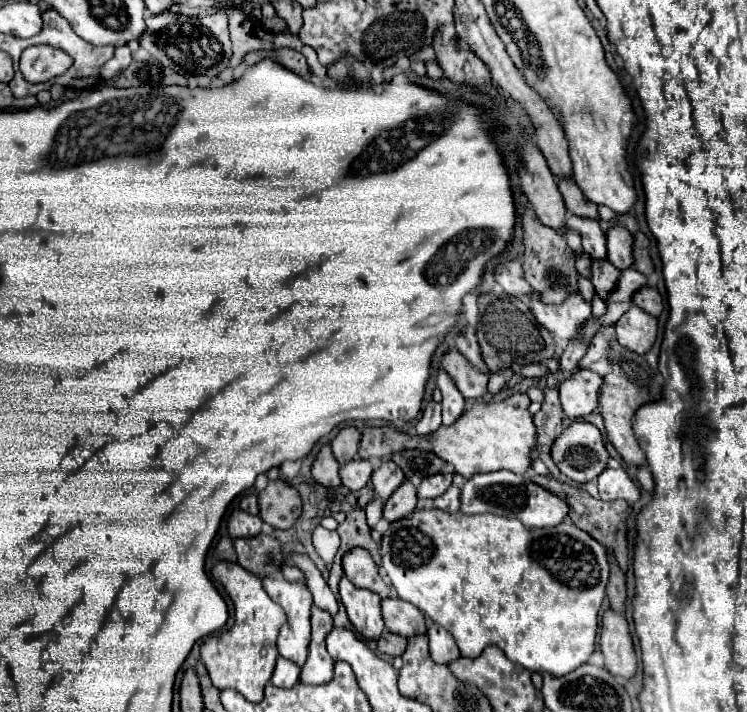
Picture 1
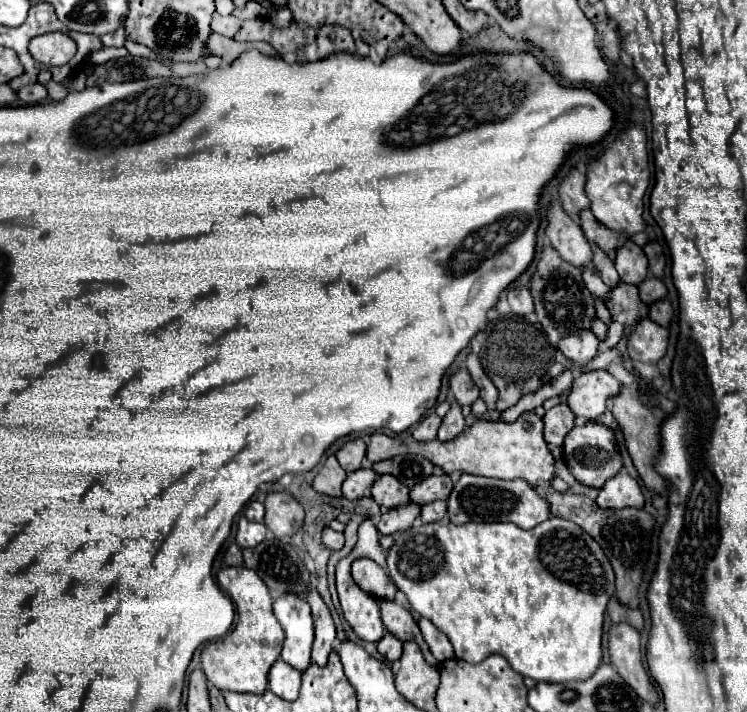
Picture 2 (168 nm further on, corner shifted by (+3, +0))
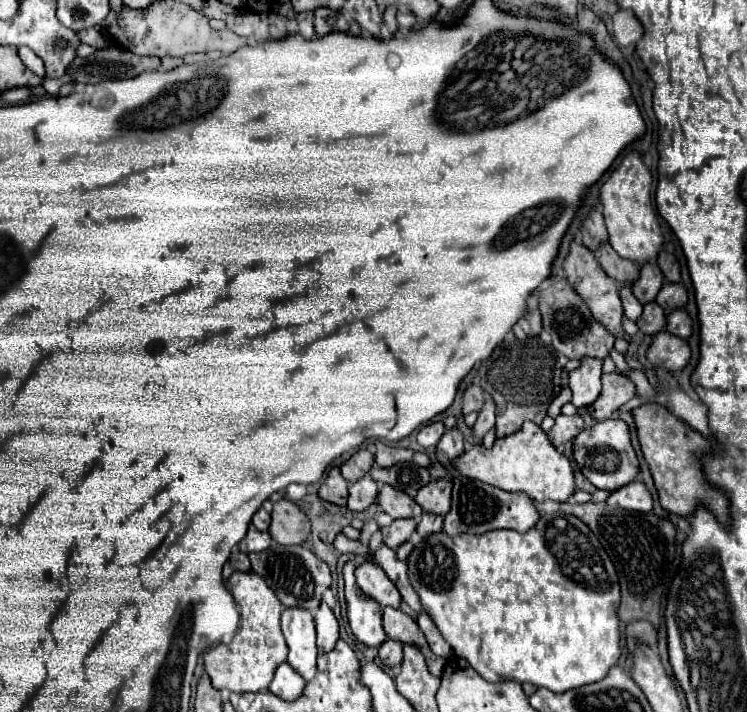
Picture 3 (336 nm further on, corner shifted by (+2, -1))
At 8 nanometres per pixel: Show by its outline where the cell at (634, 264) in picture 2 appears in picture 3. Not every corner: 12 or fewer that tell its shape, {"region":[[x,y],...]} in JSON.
{"region":[[647,261],[631,291],[641,303],[655,301],[663,281],[657,265]]}

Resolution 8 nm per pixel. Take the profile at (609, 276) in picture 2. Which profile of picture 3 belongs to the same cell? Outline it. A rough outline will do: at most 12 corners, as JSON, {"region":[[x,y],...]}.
{"region":[[625,285],[619,289],[625,315],[637,321],[643,305]]}

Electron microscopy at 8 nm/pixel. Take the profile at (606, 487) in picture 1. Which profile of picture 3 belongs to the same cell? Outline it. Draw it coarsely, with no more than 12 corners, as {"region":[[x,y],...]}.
{"region":[[643,481],[611,491],[609,507],[649,513],[651,493]]}

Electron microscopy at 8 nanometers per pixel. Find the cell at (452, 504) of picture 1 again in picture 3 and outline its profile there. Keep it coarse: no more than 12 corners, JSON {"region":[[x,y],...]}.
{"region":[[423,513],[417,533],[425,537],[443,529],[443,517]]}

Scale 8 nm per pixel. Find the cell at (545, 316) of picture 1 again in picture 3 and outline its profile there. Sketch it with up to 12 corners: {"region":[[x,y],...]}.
{"region":[[587,355],[569,373],[571,403],[587,409],[599,395],[603,359]]}

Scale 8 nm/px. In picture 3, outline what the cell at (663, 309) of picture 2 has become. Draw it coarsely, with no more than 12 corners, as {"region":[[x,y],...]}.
{"region":[[685,309],[667,315],[671,335],[687,339],[691,335],[691,319]]}

